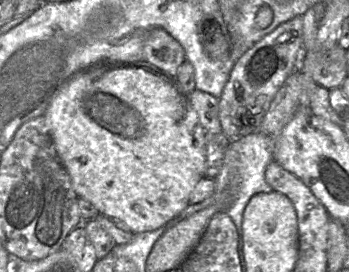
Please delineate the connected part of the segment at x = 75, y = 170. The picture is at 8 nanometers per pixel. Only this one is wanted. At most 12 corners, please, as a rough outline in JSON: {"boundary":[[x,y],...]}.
{"boundary":[[145,61],[43,116],[77,196],[134,234],[190,204],[206,131]]}

